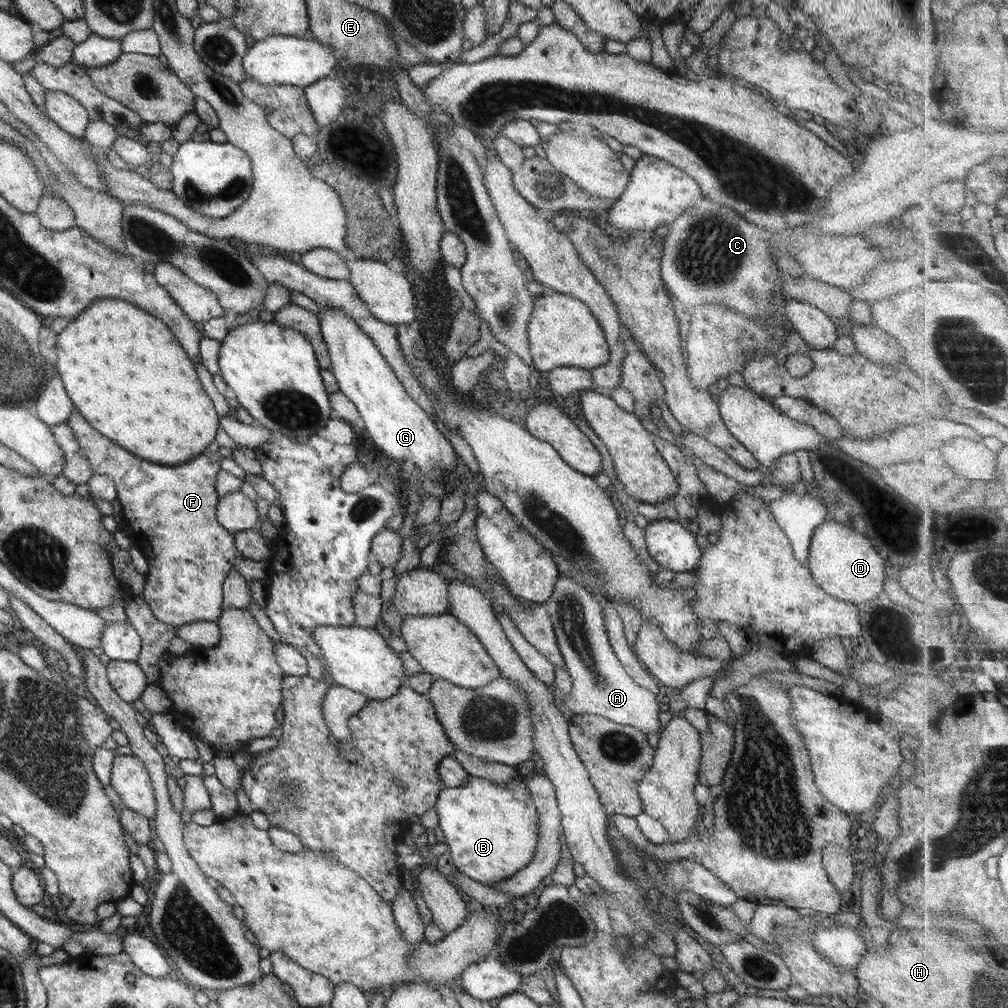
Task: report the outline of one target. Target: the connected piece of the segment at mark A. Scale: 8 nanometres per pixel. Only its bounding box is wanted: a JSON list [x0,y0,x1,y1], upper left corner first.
[544,574,662,735]

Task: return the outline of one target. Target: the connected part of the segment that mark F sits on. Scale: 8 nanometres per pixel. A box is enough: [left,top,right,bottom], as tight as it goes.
[65,411,274,628]

